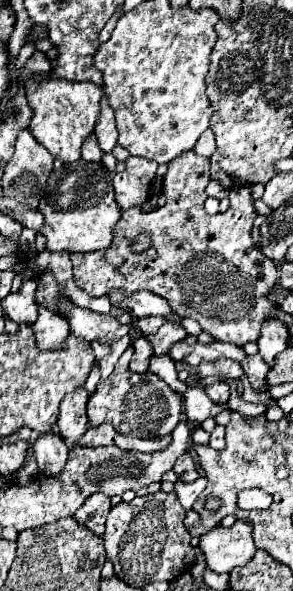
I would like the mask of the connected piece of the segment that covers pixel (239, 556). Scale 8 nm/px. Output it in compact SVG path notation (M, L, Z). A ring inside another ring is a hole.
M235 521L233 527L217 525L201 535L199 547L209 569L215 573L231 573L233 567L247 565L257 551L253 543L253 525L249 521Z

